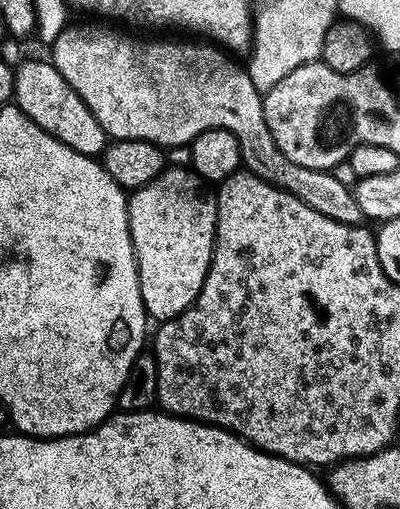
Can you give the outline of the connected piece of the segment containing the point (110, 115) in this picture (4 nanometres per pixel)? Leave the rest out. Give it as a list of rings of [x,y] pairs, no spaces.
[[[69,25],[51,43],[49,59],[67,83],[84,99],[96,116],[108,138],[141,139],[155,145],[190,144],[203,130],[223,129],[235,135],[242,151],[242,166],[271,185],[286,190],[301,199],[315,211],[346,225],[357,225],[364,220],[363,212],[357,206],[352,188],[341,183],[330,170],[301,167],[293,163],[273,139],[269,125],[265,122],[262,90],[256,87],[246,68],[237,65],[222,48],[207,41],[189,43],[187,41],[167,41],[165,39],[137,39],[115,31],[104,25]]]

